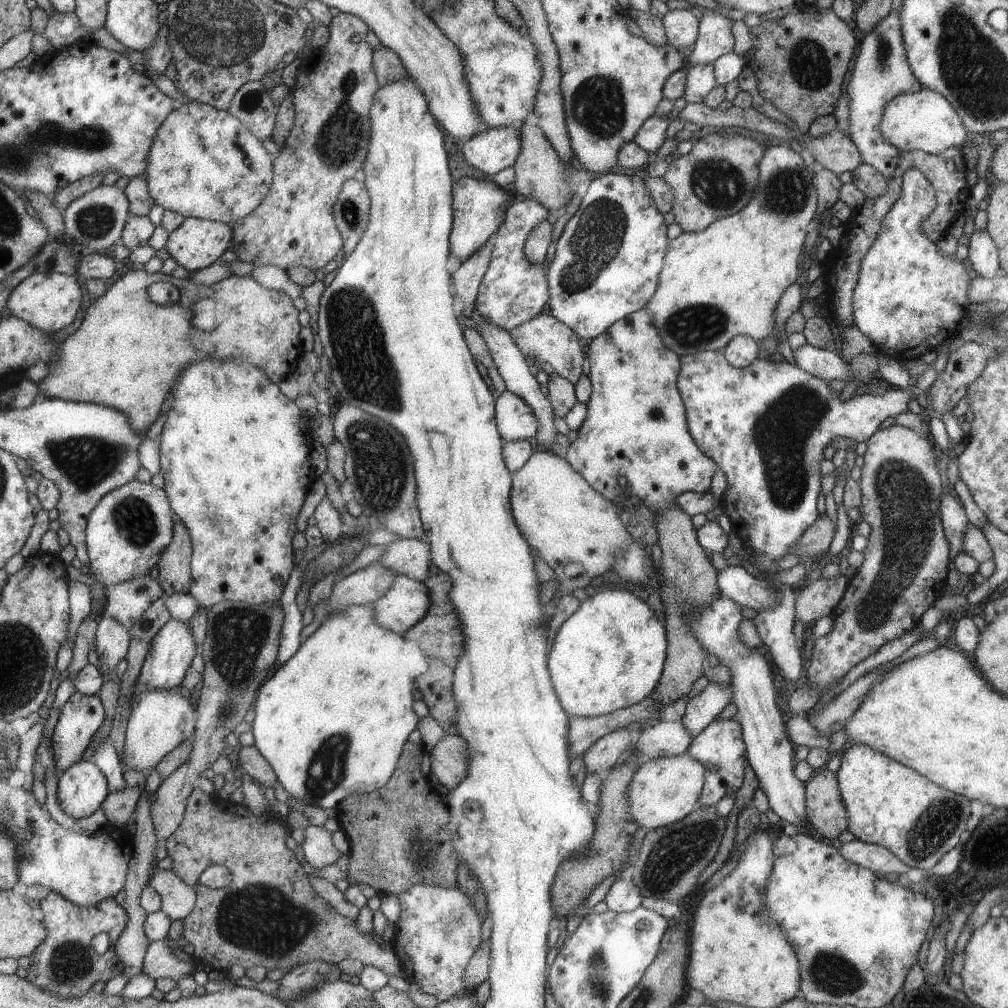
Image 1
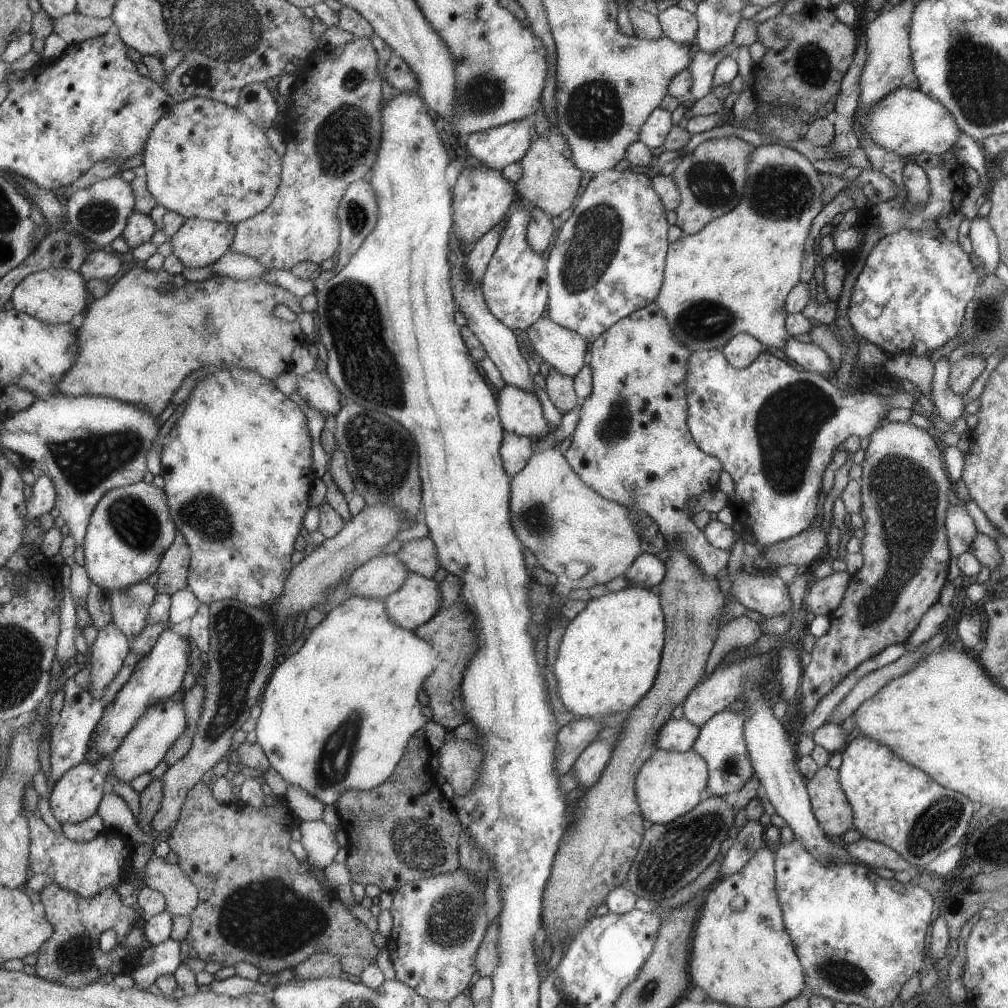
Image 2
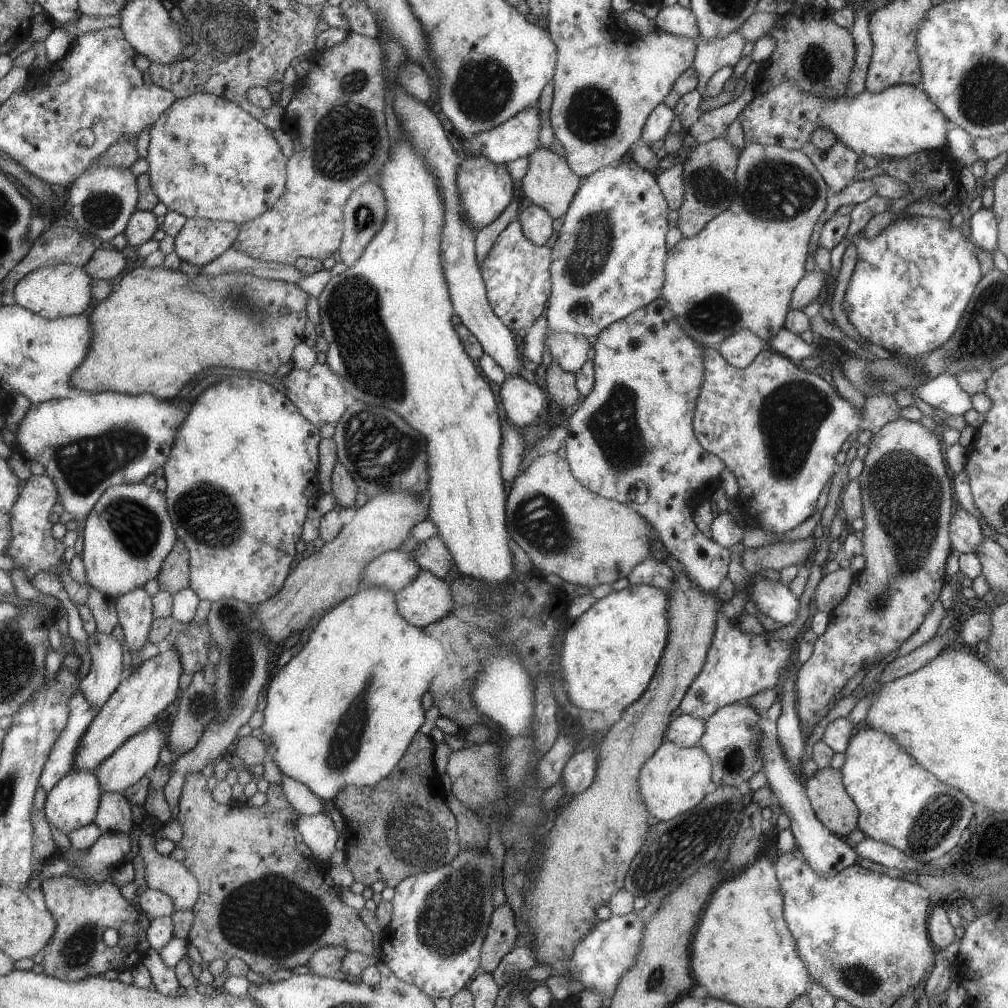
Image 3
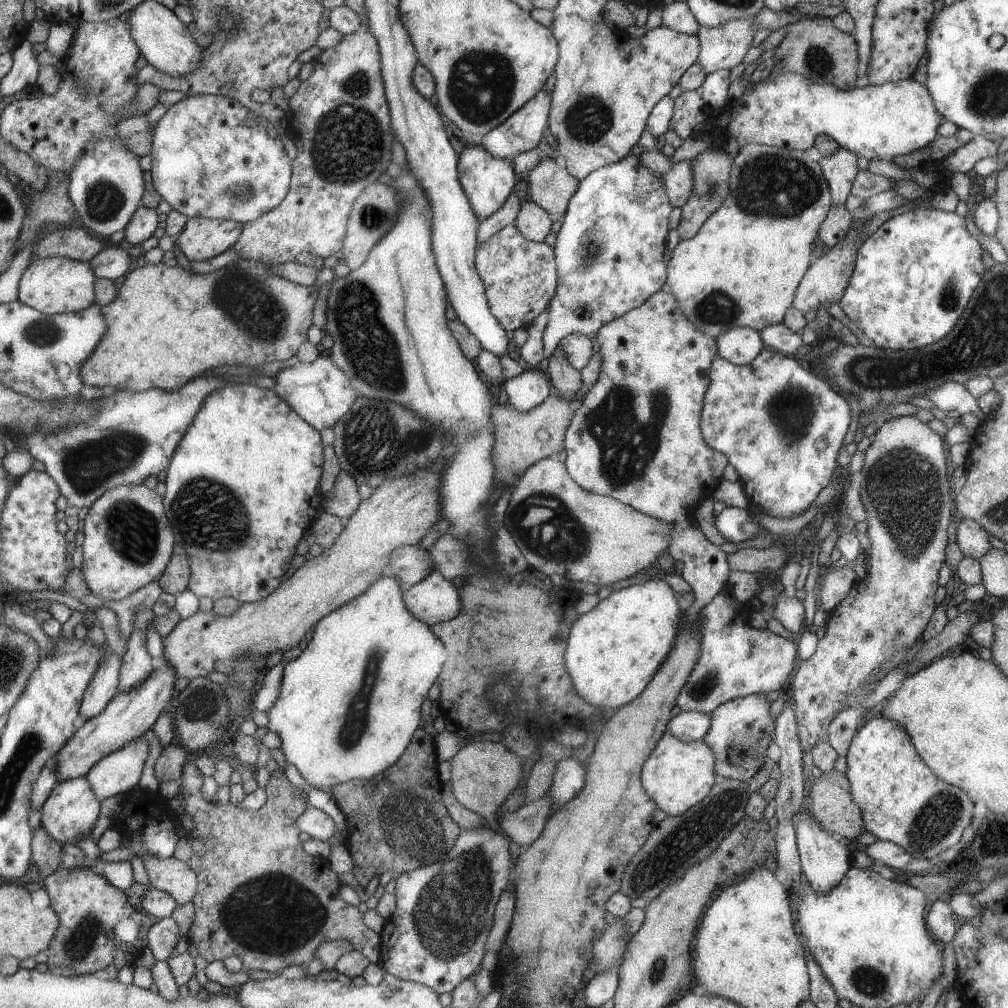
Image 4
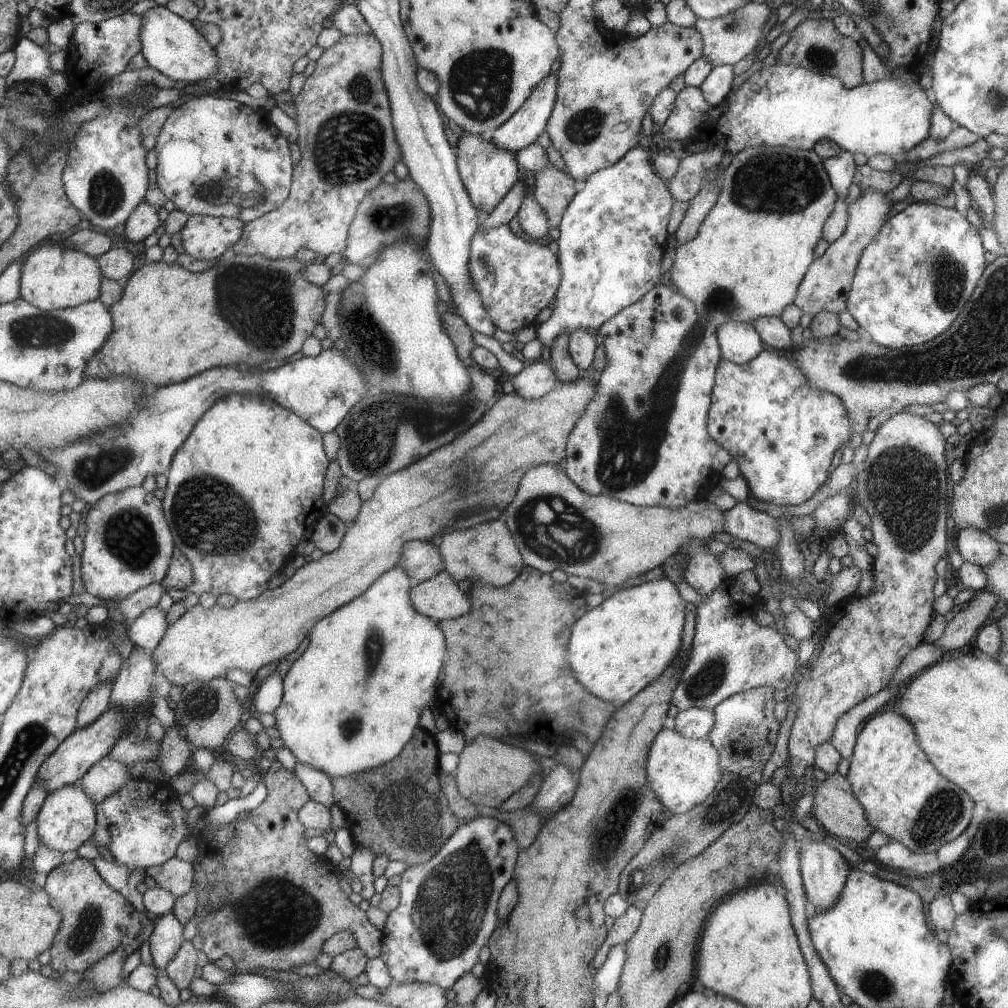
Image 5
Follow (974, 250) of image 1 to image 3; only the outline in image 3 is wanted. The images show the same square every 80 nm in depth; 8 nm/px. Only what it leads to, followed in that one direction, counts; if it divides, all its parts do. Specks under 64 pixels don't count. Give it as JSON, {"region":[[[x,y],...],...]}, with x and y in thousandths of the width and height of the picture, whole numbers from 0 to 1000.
{"region":[[[972,205],[960,217],[962,236],[969,246],[984,251],[988,246],[989,217],[983,205]]]}

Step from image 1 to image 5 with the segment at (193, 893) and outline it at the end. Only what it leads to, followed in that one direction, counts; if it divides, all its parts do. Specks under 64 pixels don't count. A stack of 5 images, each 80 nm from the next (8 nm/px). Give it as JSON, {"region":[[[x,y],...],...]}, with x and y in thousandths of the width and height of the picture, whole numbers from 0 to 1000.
{"region":[[[172,850],[164,857],[154,858],[144,863],[156,878],[170,884],[176,891],[186,887],[194,874],[194,863],[190,854],[182,854]]]}

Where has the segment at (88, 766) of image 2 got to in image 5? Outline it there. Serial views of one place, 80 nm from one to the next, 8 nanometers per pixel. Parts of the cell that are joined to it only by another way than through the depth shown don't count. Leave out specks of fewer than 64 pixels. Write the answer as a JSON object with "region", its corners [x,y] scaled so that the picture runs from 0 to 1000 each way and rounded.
{"region":[[[68,779],[47,789],[42,805],[39,806],[35,814],[39,835],[62,846],[72,845],[72,843],[78,843],[96,825],[97,799],[85,787],[82,780]]]}

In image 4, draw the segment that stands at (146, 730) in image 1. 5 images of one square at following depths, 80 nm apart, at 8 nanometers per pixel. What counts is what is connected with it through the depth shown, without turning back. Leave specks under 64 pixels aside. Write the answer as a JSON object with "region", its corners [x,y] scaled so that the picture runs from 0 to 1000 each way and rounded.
{"region":[[[140,731],[101,752],[85,768],[86,774],[100,795],[111,790],[128,788],[140,776],[146,750],[148,736]]]}

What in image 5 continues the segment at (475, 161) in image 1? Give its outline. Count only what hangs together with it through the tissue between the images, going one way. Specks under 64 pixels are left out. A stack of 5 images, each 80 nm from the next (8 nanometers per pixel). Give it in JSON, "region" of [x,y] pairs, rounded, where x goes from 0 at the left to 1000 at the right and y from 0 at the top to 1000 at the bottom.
{"region":[[[543,74],[532,83],[522,101],[501,122],[483,134],[484,138],[493,147],[507,151],[529,142],[533,134],[540,130],[551,103],[552,87],[552,74]]]}

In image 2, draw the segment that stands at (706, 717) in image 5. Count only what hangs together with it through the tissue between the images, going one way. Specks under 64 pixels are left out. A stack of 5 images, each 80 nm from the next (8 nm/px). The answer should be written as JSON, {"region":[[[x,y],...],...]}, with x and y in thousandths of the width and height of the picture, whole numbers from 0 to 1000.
{"region":[[[664,712],[651,729],[649,741],[651,744],[668,746],[684,744],[688,740],[694,724],[695,722],[680,712]]]}

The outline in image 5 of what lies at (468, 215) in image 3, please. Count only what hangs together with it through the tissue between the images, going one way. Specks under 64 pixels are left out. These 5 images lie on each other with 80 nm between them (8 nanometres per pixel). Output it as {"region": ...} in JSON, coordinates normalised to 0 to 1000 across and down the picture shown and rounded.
{"region":[[[465,130],[457,132],[450,149],[454,174],[464,190],[466,201],[478,215],[495,202],[499,193],[513,180],[515,167],[513,156],[510,151],[493,147],[483,134],[474,134]]]}

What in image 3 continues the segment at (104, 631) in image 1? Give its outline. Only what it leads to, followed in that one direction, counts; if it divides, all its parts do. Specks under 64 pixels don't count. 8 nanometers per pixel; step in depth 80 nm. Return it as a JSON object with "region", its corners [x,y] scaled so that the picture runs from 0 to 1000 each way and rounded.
{"region":[[[97,625],[87,631],[86,642],[90,661],[79,683],[92,700],[100,702],[124,674],[124,647],[114,629]]]}

